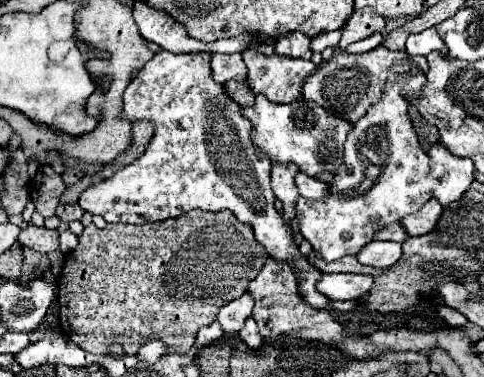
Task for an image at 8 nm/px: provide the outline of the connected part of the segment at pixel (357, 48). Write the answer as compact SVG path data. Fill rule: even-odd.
M374 32L374 36L368 36L368 38L360 40L360 42L350 44L346 50L352 52L352 54L362 54L362 52L368 52L368 50L376 48L380 42L382 42L382 34L380 32Z

